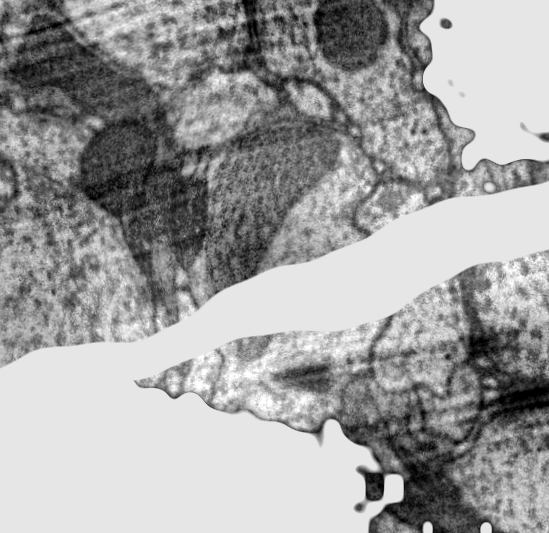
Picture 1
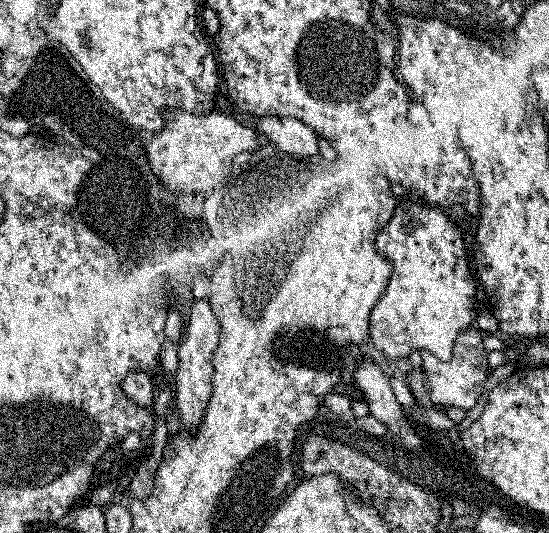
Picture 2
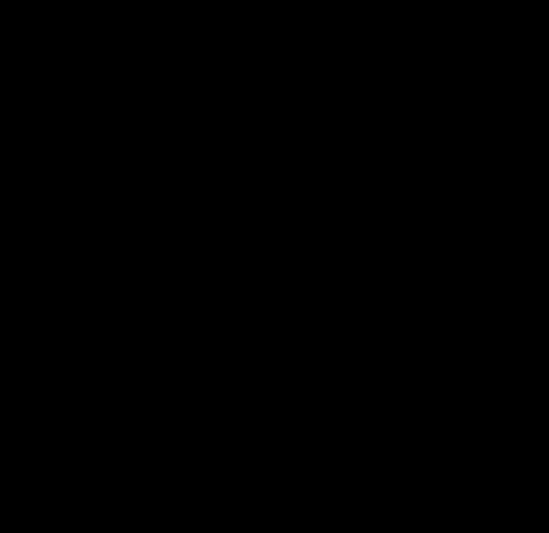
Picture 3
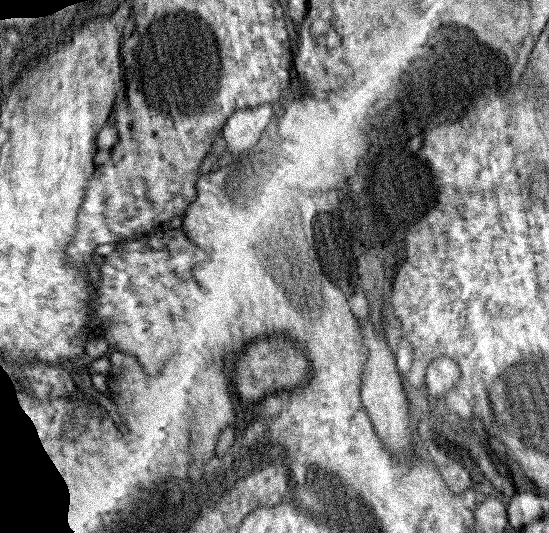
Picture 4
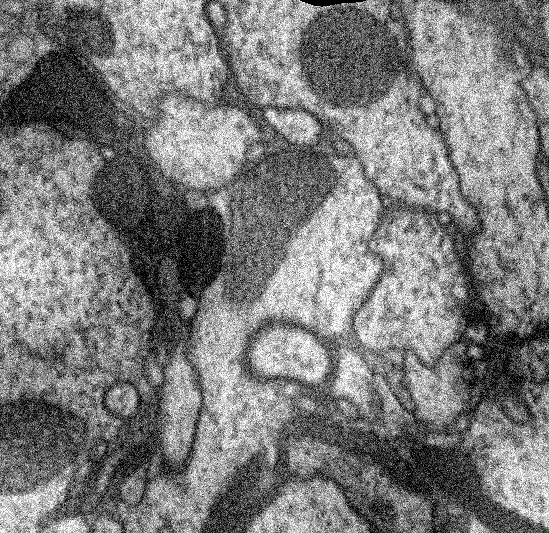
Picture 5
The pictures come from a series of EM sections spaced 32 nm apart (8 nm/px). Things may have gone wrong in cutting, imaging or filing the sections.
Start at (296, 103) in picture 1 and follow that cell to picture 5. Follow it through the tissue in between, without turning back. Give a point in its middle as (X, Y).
(298, 127)

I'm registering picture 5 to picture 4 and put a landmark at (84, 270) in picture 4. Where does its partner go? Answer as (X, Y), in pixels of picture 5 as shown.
(465, 238)

